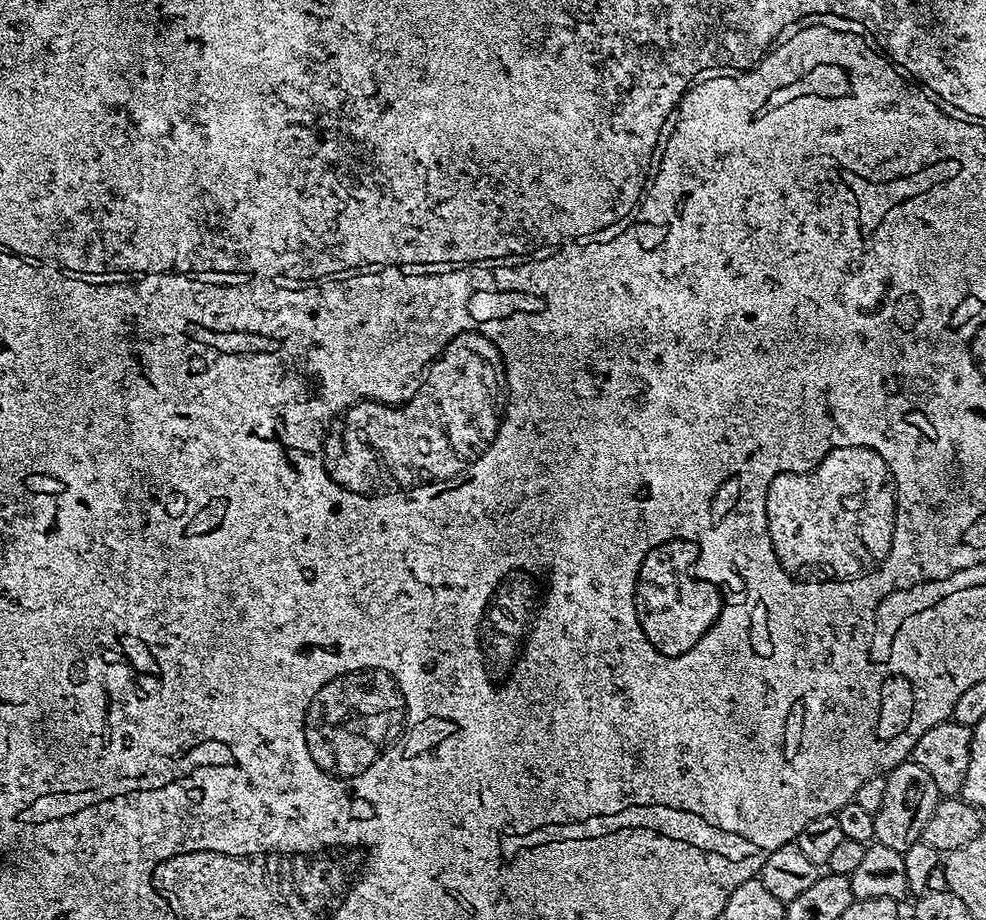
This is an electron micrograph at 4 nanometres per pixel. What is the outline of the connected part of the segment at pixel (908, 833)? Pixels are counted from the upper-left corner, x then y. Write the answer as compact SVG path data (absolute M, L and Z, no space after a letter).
M905 762L893 768L886 776L886 798L882 798L882 810L875 812L875 843L890 847L894 851L906 853L910 846L921 843L926 822L930 822L930 814L934 814L942 797L938 786L934 786L934 778L922 770L915 762Z

